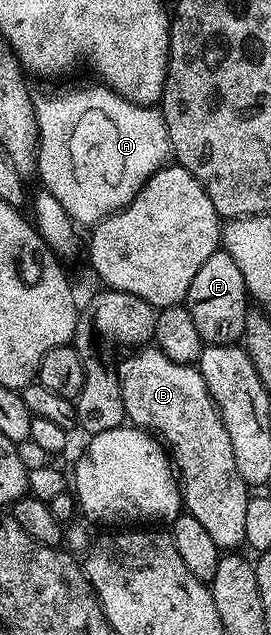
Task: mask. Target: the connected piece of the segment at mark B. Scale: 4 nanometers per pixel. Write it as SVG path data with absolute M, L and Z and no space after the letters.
M145 346L125 356L128 357L125 360L123 357L118 364L125 417L135 427L155 430L170 445L170 456L178 471L182 504L187 515L202 522L202 527L210 534L210 538L214 538L221 550L239 549L236 547L241 547L246 538L246 502L250 495L250 485L244 481L242 474L238 474L238 466L234 466L234 450L230 447L230 436L222 426L222 418L210 398L199 367L174 362L166 358L166 354L162 354L155 346Z

